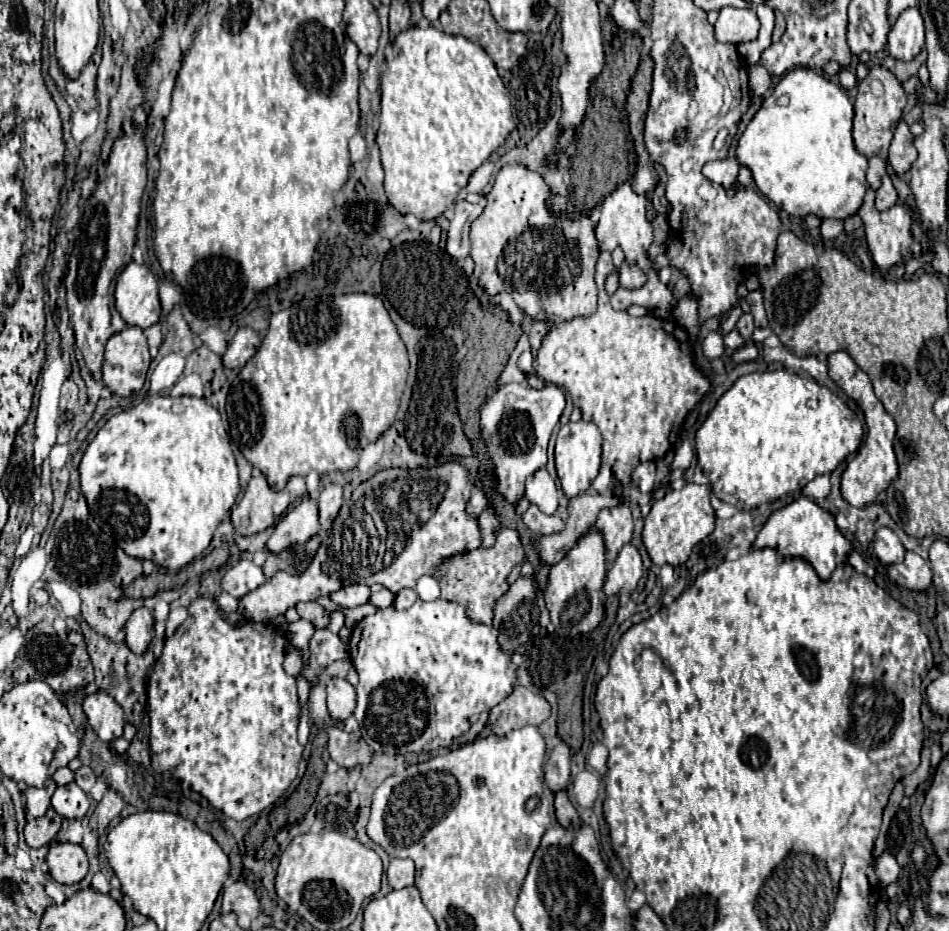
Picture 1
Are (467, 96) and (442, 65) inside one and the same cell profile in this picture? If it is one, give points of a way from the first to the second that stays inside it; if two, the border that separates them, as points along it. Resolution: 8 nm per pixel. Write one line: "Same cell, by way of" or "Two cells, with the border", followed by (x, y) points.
Same cell, by way of (455, 83)

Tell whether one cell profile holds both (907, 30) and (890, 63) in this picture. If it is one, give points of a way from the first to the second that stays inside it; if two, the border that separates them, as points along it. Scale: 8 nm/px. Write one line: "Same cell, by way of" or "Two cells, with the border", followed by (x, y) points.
Two cells, with the border (895, 59), (901, 61), (912, 61), (917, 55), (919, 55), (919, 53), (922, 50), (925, 49)

